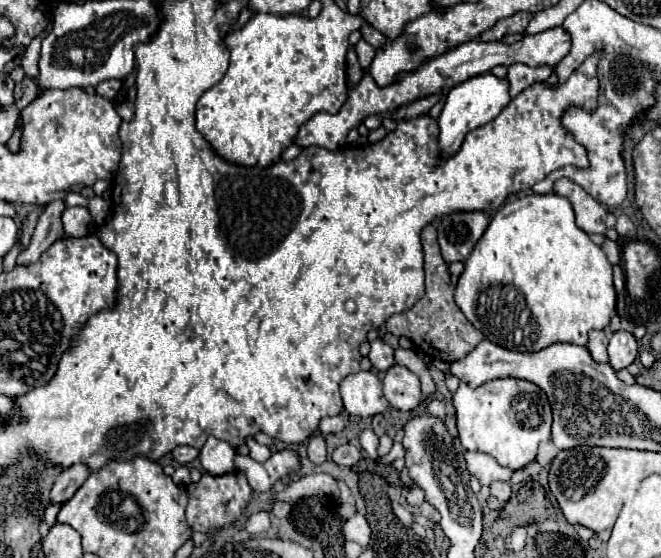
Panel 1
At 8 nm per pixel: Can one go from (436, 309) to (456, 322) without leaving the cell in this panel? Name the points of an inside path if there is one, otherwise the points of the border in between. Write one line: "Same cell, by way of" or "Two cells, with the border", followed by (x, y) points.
Same cell, by way of (446, 316)

